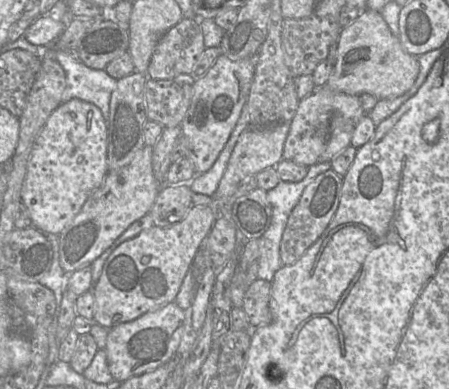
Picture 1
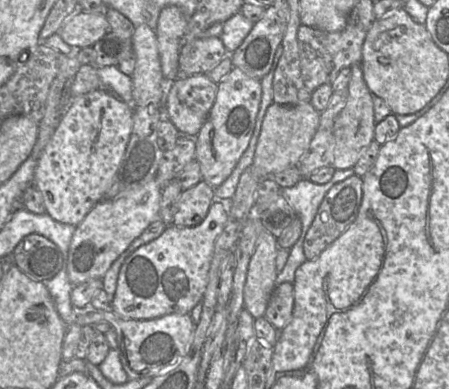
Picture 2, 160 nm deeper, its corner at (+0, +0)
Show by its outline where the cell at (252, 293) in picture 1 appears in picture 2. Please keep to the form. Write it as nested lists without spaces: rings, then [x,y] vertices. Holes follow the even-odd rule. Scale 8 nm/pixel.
[[[279,283],[274,288],[264,318],[278,331],[289,323],[294,310],[294,287],[292,283]]]

